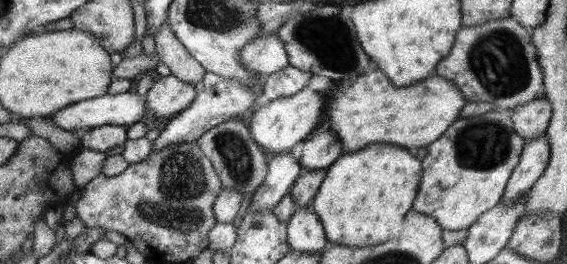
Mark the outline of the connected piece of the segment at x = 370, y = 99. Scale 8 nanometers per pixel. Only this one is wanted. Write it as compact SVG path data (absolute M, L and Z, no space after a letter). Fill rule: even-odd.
M379 69L370 74L357 75L346 88L342 89L341 86L338 86L334 90L328 91L328 95L324 111L328 112L330 118L329 128L338 136L344 152L348 153L362 150L376 142L387 142L412 151L419 147L426 147L438 140L446 129L460 118L462 107L467 103L455 84L436 74L410 86L394 86L386 73Z

